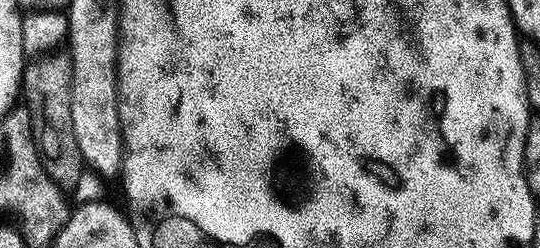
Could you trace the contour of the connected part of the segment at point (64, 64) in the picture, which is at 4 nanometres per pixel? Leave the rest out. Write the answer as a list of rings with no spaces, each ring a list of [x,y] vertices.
[[[51,50],[45,54],[35,55],[31,60],[34,61],[31,64],[29,61],[22,69],[21,91],[24,93],[24,106],[30,111],[30,130],[34,147],[38,149],[38,157],[42,160],[44,170],[58,183],[58,187],[63,190],[73,190],[84,171],[80,146],[76,146],[76,134],[72,134],[72,94],[70,91],[74,65],[71,64],[69,51],[66,50]]]

